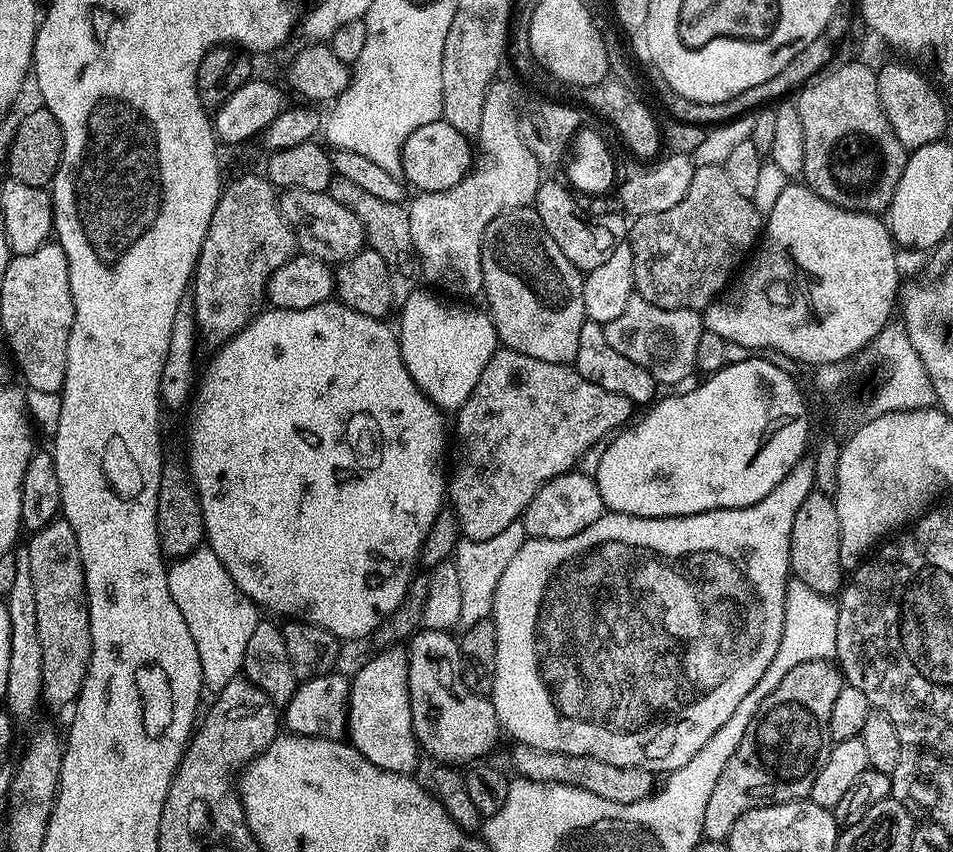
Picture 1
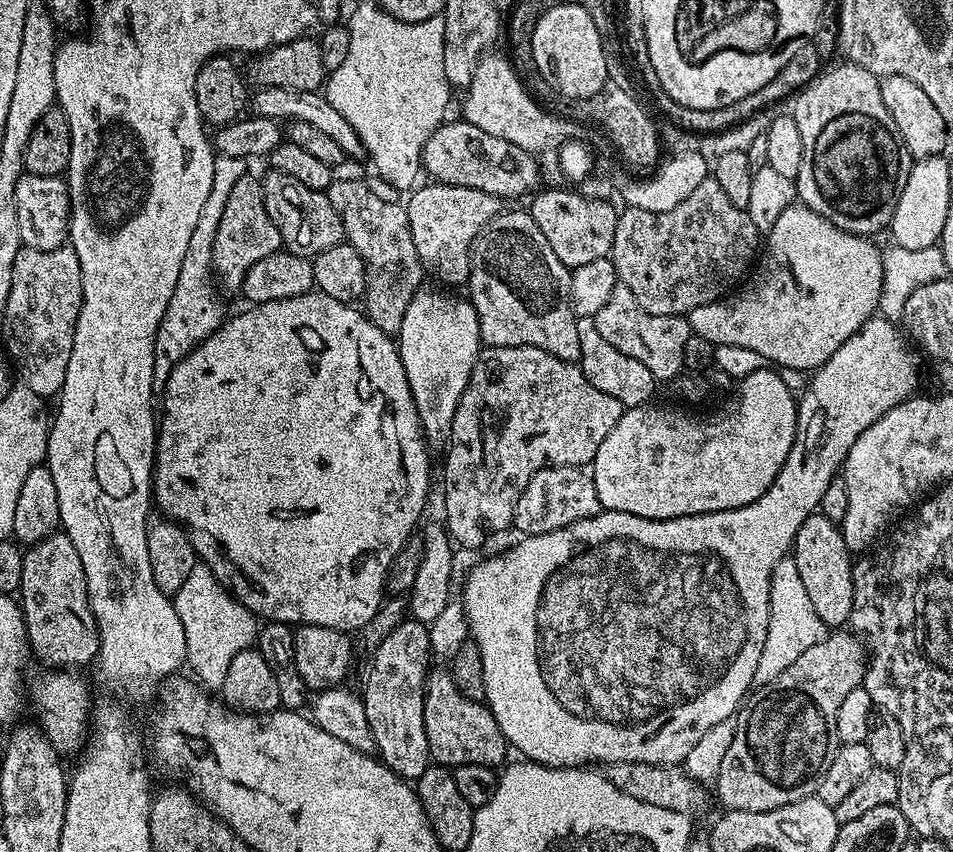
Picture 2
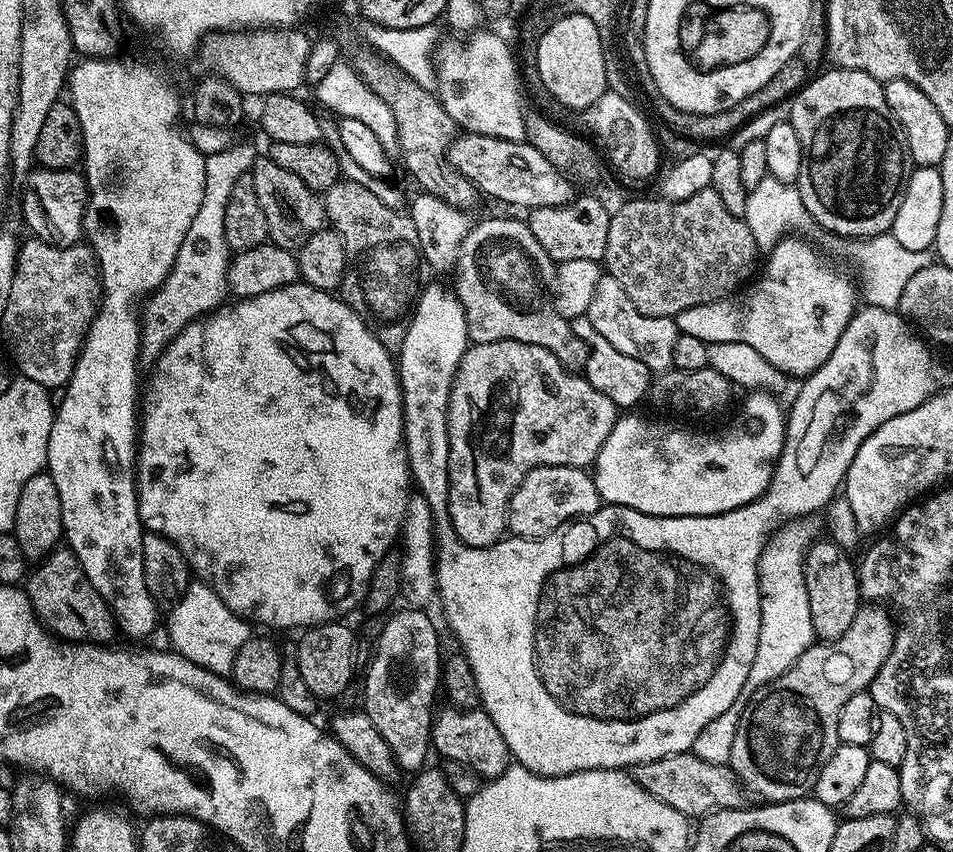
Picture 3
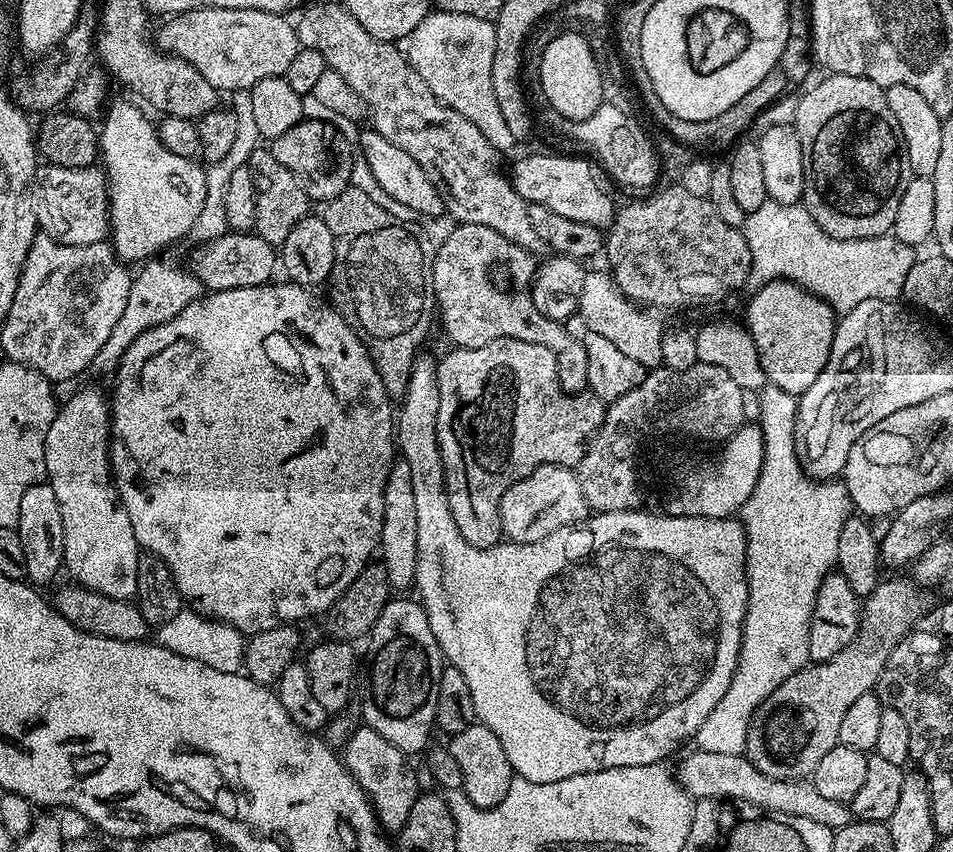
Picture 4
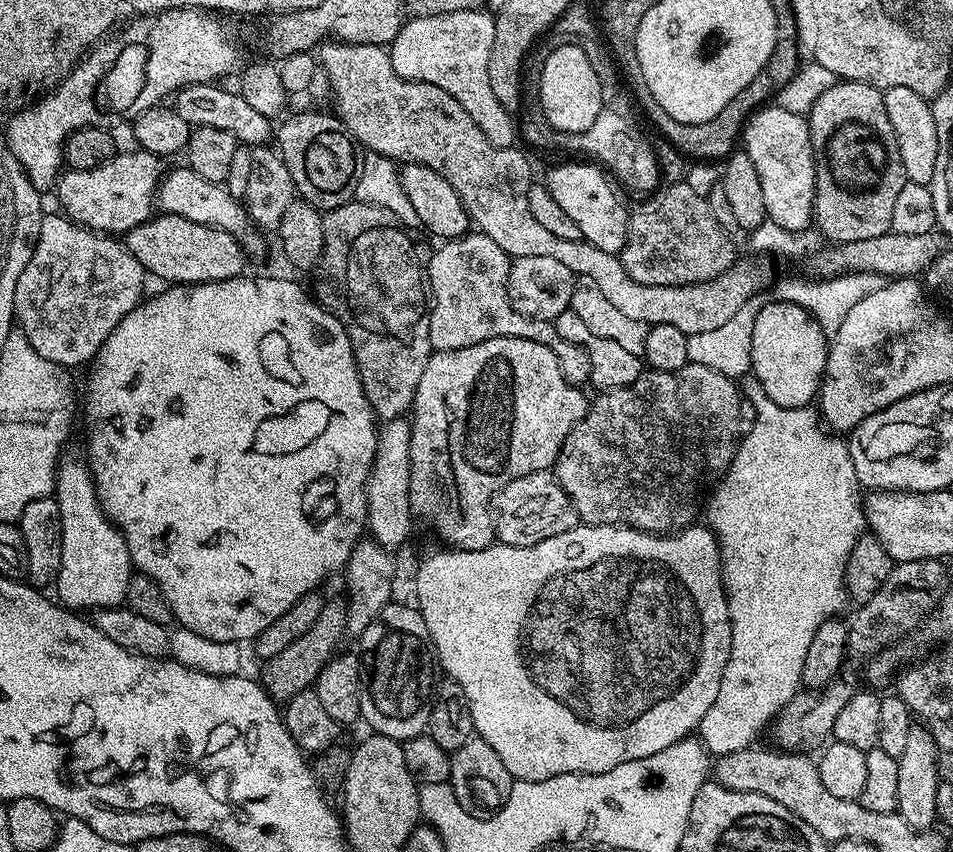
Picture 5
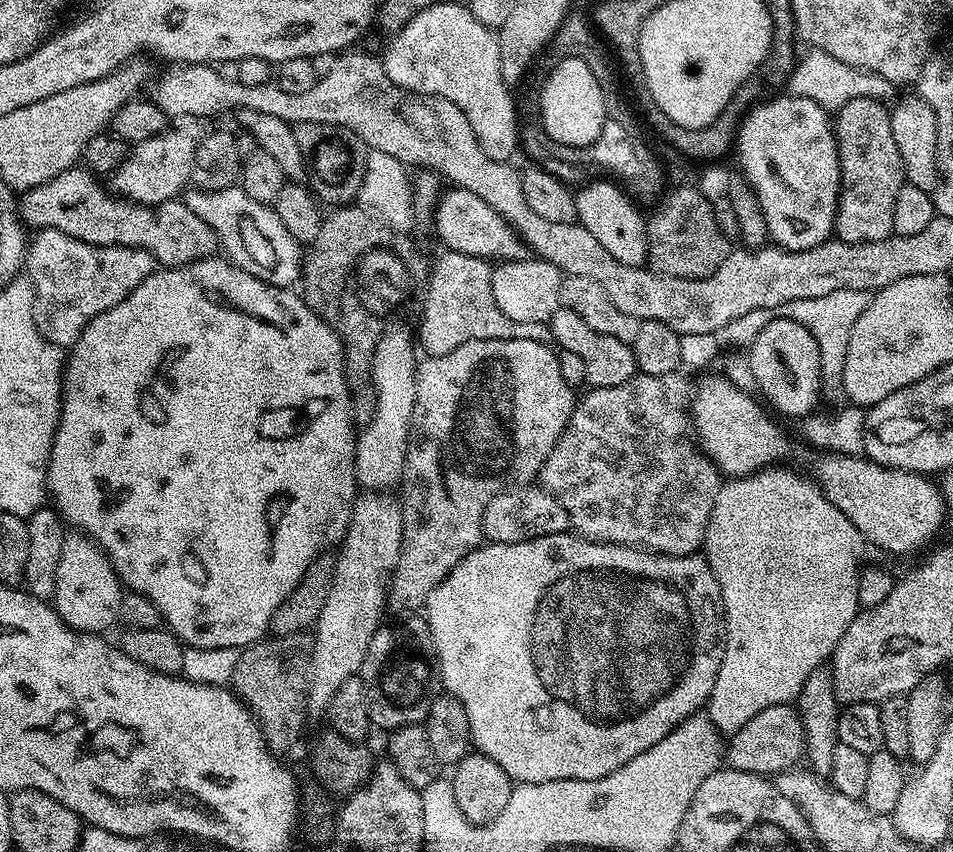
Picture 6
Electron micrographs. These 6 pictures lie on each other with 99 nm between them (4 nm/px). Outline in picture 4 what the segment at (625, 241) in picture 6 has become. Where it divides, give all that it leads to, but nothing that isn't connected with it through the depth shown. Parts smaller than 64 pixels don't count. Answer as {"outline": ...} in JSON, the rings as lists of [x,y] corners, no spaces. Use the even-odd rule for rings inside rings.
{"outline":[[[563,154],[564,156],[524,156],[510,171],[510,179],[516,185],[518,194],[529,204],[541,204],[554,214],[562,214],[562,218],[570,218],[574,222],[582,222],[591,228],[608,230],[616,219],[618,204],[600,185],[596,177],[597,169],[579,160],[579,155]]]}

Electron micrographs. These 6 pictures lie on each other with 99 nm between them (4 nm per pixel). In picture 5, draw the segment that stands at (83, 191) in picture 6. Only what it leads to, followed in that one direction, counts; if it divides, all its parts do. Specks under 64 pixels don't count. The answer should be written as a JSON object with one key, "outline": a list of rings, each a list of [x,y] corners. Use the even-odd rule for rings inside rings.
{"outline":[[[157,215],[149,218],[138,227],[126,233],[126,247],[144,268],[145,273],[157,276],[160,280],[168,280],[169,285],[205,284],[215,280],[225,280],[245,275],[245,245],[225,228],[217,228],[210,224],[190,222],[190,218],[181,216]]]}

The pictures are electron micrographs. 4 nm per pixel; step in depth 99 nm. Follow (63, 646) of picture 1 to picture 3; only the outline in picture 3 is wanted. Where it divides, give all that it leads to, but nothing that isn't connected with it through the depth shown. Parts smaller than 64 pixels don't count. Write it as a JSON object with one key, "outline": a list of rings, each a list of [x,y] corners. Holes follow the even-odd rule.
{"outline":[[[67,546],[57,547],[56,551],[31,569],[26,580],[26,591],[40,623],[62,640],[107,645],[118,636],[116,617],[112,615],[111,608],[102,594],[94,590],[78,558]]]}

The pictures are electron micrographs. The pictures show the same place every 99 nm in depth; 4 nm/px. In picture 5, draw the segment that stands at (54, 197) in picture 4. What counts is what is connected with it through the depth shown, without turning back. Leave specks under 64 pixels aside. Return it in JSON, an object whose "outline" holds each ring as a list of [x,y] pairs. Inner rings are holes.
{"outline":[[[121,151],[102,166],[94,166],[90,170],[65,171],[56,181],[54,189],[54,195],[60,199],[60,204],[64,207],[61,208],[63,215],[67,216],[73,224],[79,224],[96,234],[126,234],[149,219],[154,212],[154,201],[158,196],[160,181],[166,172],[165,161],[153,152],[135,151]]]}

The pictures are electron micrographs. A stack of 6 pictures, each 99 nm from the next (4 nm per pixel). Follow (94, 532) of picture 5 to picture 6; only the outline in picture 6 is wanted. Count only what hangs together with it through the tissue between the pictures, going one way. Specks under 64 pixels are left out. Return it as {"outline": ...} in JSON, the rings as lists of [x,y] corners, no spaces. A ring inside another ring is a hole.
{"outline":[[[65,531],[62,554],[58,558],[58,578],[54,578],[51,598],[56,613],[76,632],[104,634],[112,623],[117,623],[121,599],[120,577],[104,549],[83,531]]]}

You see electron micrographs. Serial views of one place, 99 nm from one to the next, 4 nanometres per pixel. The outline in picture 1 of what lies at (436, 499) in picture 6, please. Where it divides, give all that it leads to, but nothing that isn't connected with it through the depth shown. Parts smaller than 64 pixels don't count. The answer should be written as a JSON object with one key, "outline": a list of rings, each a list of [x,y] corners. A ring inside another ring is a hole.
{"outline":[[[501,347],[486,362],[478,386],[474,386],[470,398],[466,398],[454,416],[456,469],[450,472],[450,507],[460,520],[461,533],[469,540],[491,538],[519,521],[530,498],[538,494],[547,480],[573,471],[592,446],[611,437],[633,419],[632,411],[634,405],[630,398],[586,382],[572,364],[538,362],[538,358]]]}

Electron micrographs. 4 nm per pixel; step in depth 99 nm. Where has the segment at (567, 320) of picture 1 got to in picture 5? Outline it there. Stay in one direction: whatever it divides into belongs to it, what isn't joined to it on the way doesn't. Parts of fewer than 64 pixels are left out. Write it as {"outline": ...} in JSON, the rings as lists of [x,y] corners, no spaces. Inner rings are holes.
{"outline":[[[479,230],[469,231],[459,238],[448,238],[440,249],[433,251],[428,258],[427,287],[430,289],[430,342],[437,352],[458,350],[486,342],[499,336],[517,336],[530,342],[546,346],[558,358],[562,378],[577,386],[587,385],[590,381],[590,357],[586,350],[574,342],[566,342],[558,334],[555,323],[535,320],[518,314],[510,302],[508,275],[512,260],[494,242]]]}

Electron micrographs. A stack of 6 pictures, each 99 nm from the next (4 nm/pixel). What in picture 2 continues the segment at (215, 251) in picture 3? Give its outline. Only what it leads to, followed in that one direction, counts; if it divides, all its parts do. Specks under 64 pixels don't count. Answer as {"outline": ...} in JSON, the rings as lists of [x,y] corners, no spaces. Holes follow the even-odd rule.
{"outline":[[[217,155],[214,162],[214,183],[210,185],[210,195],[206,197],[206,206],[202,206],[194,234],[190,234],[190,246],[186,246],[186,258],[182,258],[182,270],[178,270],[178,286],[174,286],[174,294],[170,294],[166,314],[162,314],[162,322],[158,326],[154,342],[153,393],[163,393],[174,366],[178,366],[178,362],[182,362],[182,358],[186,358],[186,354],[190,354],[190,350],[197,348],[207,336],[217,332],[226,319],[224,304],[216,297],[217,285],[212,270],[214,234],[218,230],[218,222],[222,222],[222,210],[226,210],[230,190],[234,190],[238,178],[246,174],[244,167],[245,161],[229,156]]]}

